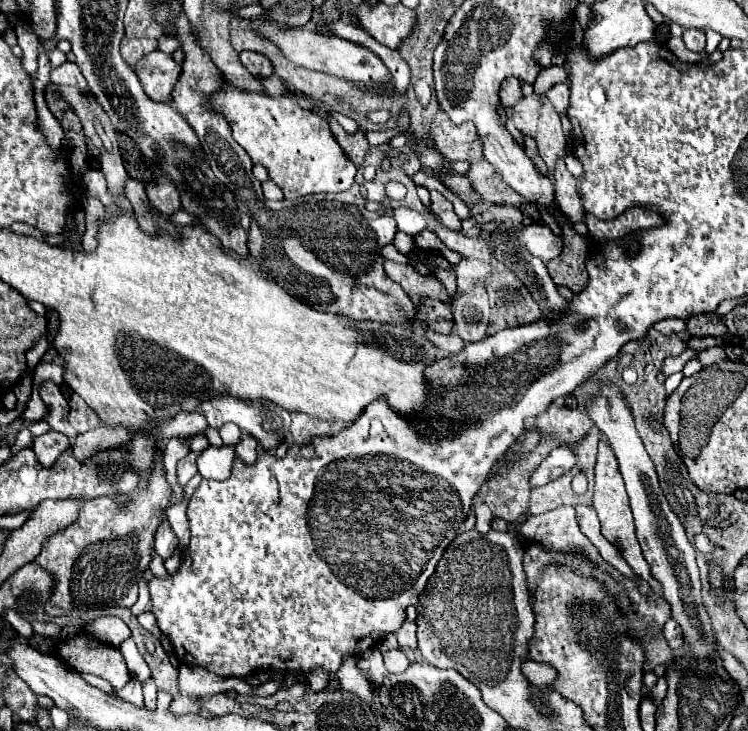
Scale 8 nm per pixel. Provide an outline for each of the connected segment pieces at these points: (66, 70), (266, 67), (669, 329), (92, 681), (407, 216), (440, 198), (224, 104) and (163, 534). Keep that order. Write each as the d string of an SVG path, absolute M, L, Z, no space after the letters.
M65 62L63 66L53 68L51 70L51 82L53 84L71 84L71 86L77 86L81 92L87 92L87 96L91 94L81 70L73 62Z
M241 52L241 62L255 76L269 76L269 74L273 74L273 66L271 66L269 58L259 54L259 52Z
M667 318L655 324L655 330L659 330L661 334L677 334L677 332L685 332L687 330L687 322L681 318Z
M80 673L80 675L90 685L95 686L108 694L113 694L113 696L116 696L108 681L92 674Z
M397 206L393 210L393 218L397 220L397 228L405 234L411 234L411 236L415 236L427 228L423 214L413 208L407 208L407 206Z
M429 190L431 192L431 210L437 214L437 218L439 218L439 222L445 226L445 228L449 228L449 230L453 230L453 232L459 232L461 230L461 220L459 220L459 216L453 212L453 206L451 206L451 202L443 196L443 194L439 194L437 190Z
M223 84L223 90L213 96L211 106L223 112L223 116L231 124L233 138L247 150L247 154L251 156L255 164L263 164L267 168L267 172L271 174L271 180L277 182L285 198L299 198L299 196L319 194L319 192L343 192L351 188L351 184L355 182L353 178L355 178L357 168L349 160L345 150L339 146L335 136L331 134L329 122L319 118L319 114L313 114L308 109L301 108L288 97L269 98L261 94L249 94L245 90Z
M161 522L159 530L155 534L155 552L165 560L173 554L173 550L177 548L177 536L171 530L169 522Z

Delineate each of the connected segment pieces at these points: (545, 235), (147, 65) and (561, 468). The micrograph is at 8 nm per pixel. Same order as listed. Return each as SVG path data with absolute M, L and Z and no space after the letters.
M523 226L515 234L517 244L523 244L533 256L549 262L561 254L563 240L547 226Z
M153 50L153 54L145 54L135 64L135 74L139 76L145 94L151 100L173 100L171 92L181 74L181 64L177 64L169 54L161 50Z
M555 448L551 450L551 454L539 464L539 468L531 474L529 484L531 488L535 486L543 486L547 482L551 482L553 478L563 476L567 470L571 470L575 466L575 454L571 448Z

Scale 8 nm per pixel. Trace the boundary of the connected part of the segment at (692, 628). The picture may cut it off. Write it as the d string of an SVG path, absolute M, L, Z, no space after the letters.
M601 382L597 388L597 394L591 396L589 402L585 402L585 410L589 418L595 422L595 426L607 436L617 462L619 472L623 474L625 488L631 500L631 510L635 516L635 528L637 538L643 548L643 556L651 566L653 576L663 586L663 596L671 604L673 618L681 626L683 638L693 648L695 658L717 658L715 652L715 632L711 628L711 620L705 612L705 606L701 602L701 582L699 582L699 570L695 564L695 548L689 544L683 524L679 518L671 512L655 474L655 466L651 458L647 456L643 442L635 430L631 406L625 398L625 394L615 386L613 382Z

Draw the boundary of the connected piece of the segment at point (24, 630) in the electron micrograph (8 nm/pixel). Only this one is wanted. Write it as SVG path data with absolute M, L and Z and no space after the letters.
M7 610L7 614L3 614L3 618L21 634L21 636L25 636L25 638L29 638L31 634L33 634L33 628L31 628L31 624L25 620L25 618L21 618L15 610Z

